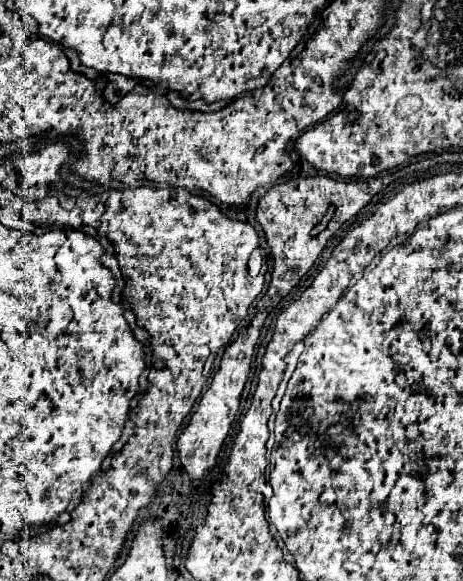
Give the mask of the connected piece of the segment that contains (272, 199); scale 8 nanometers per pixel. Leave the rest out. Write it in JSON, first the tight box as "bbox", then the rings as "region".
{"bbox":[257,172,407,310],"region":[[[395,172],[371,178],[371,180],[333,180],[329,176],[313,176],[313,178],[293,178],[283,184],[271,186],[265,196],[261,196],[257,206],[257,220],[263,226],[267,242],[271,246],[271,254],[275,260],[273,278],[267,294],[257,302],[257,308],[271,310],[279,304],[283,296],[297,285],[297,282],[309,272],[315,258],[321,254],[325,242],[339,230],[343,222],[355,216],[379,190],[387,184],[407,174]]]}

